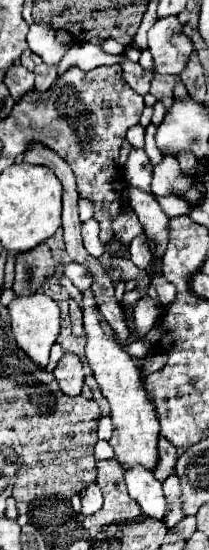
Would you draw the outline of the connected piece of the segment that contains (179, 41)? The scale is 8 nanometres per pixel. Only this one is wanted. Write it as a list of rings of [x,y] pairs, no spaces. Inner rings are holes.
[[[176,16],[160,18],[148,32],[148,50],[154,60],[154,72],[178,76],[192,52],[190,38],[182,32]]]

